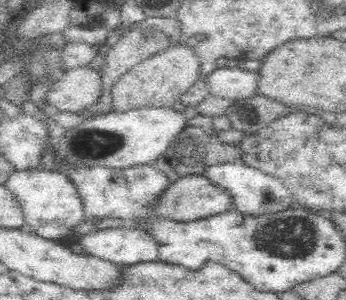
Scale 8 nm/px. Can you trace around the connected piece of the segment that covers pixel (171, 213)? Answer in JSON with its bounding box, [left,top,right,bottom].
[155,175,235,222]

